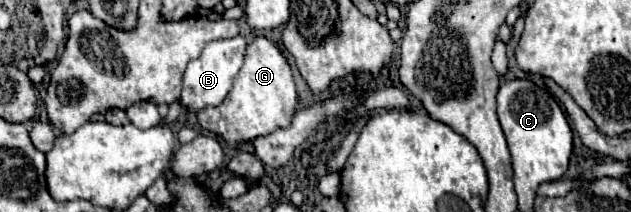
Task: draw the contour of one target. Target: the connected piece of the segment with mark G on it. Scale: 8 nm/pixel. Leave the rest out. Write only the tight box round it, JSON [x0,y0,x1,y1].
[198,35,298,147]

